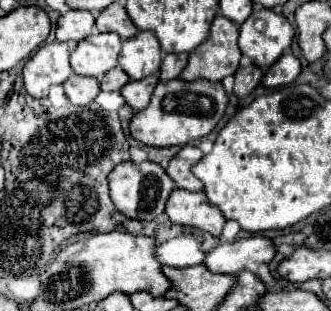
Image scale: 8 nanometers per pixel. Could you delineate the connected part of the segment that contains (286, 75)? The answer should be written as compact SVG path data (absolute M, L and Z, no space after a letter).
M289 52L283 54L263 76L263 84L269 88L279 88L291 84L301 74L301 62Z

